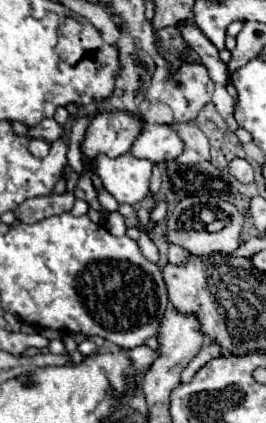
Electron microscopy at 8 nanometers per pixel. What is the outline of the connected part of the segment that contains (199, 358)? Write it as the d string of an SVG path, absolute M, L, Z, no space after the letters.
M216 343L204 345L204 347L198 351L198 355L188 363L188 367L182 371L182 381L184 381L184 383L188 383L200 367L204 367L208 361L216 359L218 355L222 355L222 349L220 349Z

